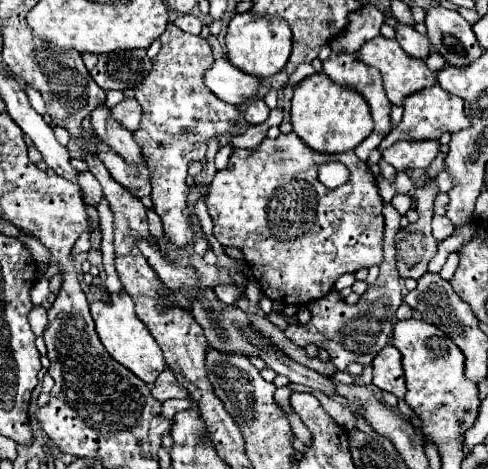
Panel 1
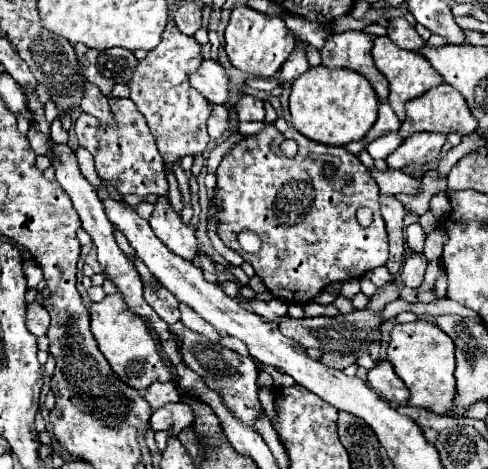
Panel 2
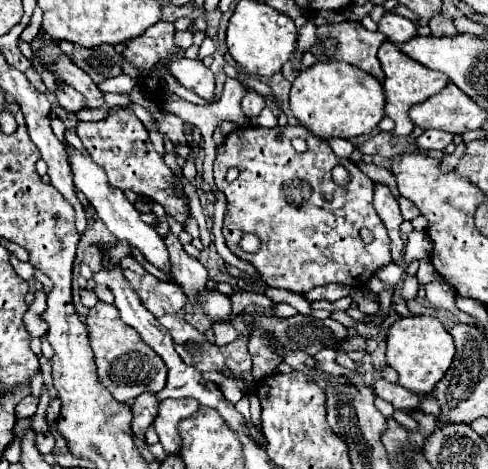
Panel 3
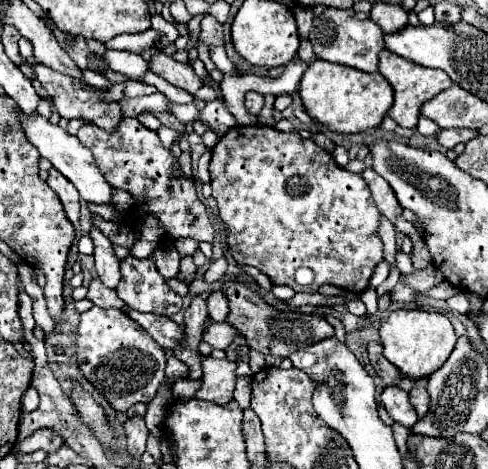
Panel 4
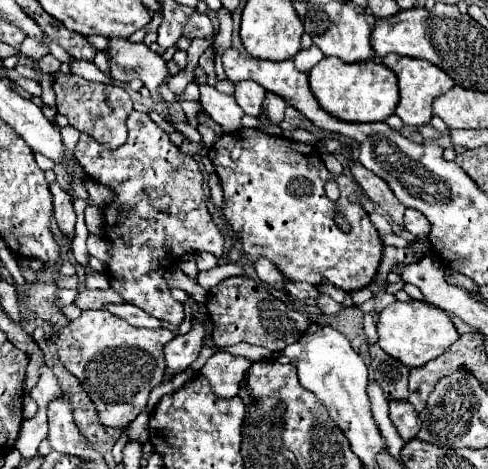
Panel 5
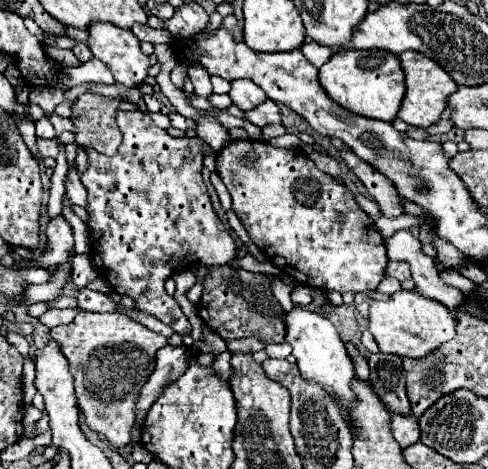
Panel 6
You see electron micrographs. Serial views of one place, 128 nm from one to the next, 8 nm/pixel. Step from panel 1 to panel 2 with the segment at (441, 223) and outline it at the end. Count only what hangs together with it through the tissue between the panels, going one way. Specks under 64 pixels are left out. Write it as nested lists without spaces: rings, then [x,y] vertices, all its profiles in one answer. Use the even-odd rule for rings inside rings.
[[[434,228],[434,230],[428,234],[426,244],[424,244],[424,256],[426,256],[428,262],[438,260],[438,258],[442,256],[442,246],[444,246],[444,242],[446,242],[446,234],[444,234],[444,230]]]

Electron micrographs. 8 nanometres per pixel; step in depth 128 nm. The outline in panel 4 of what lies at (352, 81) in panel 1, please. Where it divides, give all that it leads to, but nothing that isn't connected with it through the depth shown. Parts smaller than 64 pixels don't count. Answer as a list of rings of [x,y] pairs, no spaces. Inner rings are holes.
[[[328,6],[320,16],[314,18],[314,24],[310,30],[310,42],[314,46],[316,58],[320,60],[344,64],[364,72],[376,72],[378,52],[384,50],[384,32],[370,18],[358,20],[352,10],[340,10],[340,8]]]

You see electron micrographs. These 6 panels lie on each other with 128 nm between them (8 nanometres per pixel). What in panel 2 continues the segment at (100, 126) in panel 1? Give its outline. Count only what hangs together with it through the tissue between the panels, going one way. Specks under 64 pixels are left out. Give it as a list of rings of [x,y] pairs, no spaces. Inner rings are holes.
[[[84,80],[84,98],[80,102],[80,108],[82,108],[82,112],[92,114],[94,118],[104,122],[106,126],[114,126],[114,118],[112,118],[110,106],[108,106],[108,98],[100,92],[100,88],[96,88],[88,80]]]

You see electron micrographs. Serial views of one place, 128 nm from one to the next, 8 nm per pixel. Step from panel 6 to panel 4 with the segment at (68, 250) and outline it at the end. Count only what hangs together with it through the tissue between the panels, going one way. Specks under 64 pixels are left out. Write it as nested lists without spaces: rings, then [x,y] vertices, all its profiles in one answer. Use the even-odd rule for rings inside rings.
[[[50,170],[48,186],[58,194],[68,220],[72,224],[78,224],[78,218],[80,218],[80,196],[78,196],[76,188],[72,188],[72,184],[56,170]]]

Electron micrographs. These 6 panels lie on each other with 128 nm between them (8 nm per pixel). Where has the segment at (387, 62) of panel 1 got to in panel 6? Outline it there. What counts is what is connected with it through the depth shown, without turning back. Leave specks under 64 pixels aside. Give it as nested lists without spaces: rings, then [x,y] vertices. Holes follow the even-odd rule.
[[[402,52],[400,62],[406,74],[406,96],[402,100],[402,108],[398,112],[398,118],[406,124],[428,128],[436,120],[440,120],[440,114],[444,112],[448,104],[448,96],[458,90],[458,84],[440,68],[434,60],[426,58],[420,52]]]

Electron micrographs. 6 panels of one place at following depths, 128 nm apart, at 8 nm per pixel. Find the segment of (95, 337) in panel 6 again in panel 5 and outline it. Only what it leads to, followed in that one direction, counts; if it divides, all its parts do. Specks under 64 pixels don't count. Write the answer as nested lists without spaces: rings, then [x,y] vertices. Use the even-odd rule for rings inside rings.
[[[84,310],[60,330],[56,346],[60,362],[80,380],[82,388],[92,398],[100,424],[124,430],[146,408],[148,394],[162,384],[166,366],[162,348],[172,338],[174,334],[168,328],[136,328],[112,316],[108,310]]]

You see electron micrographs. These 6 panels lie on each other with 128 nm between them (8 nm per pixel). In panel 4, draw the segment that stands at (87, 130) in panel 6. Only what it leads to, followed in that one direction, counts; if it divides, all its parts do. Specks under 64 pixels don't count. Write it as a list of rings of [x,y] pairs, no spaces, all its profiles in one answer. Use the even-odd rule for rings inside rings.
[[[36,64],[34,66],[34,72],[36,72],[36,80],[48,90],[48,94],[52,96],[56,108],[58,108],[58,114],[62,118],[82,118],[84,122],[90,122],[90,124],[96,124],[98,128],[104,128],[106,132],[114,132],[122,120],[122,108],[120,108],[120,100],[106,100],[102,94],[108,90],[108,88],[96,88],[96,86],[90,86],[90,84],[84,84],[84,82],[78,82],[78,80],[72,80],[70,76],[64,76],[48,66],[42,66],[42,64]]]

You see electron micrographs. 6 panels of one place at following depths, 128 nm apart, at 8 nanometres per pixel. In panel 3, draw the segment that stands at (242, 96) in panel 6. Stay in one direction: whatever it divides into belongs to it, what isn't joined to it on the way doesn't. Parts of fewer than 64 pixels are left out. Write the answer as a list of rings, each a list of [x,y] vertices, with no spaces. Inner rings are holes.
[[[252,90],[246,92],[246,96],[242,98],[242,110],[244,110],[244,114],[246,114],[250,120],[254,120],[254,118],[262,112],[264,104],[266,104],[266,100],[264,100],[260,94],[252,92]]]

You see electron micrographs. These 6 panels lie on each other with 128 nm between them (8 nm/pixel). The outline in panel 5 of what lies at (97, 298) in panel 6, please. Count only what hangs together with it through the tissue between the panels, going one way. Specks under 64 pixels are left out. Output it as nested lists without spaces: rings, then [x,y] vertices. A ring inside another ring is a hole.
[[[106,304],[106,310],[112,312],[114,316],[130,322],[132,326],[140,328],[160,328],[160,320],[148,316],[144,310],[132,306],[132,304]]]

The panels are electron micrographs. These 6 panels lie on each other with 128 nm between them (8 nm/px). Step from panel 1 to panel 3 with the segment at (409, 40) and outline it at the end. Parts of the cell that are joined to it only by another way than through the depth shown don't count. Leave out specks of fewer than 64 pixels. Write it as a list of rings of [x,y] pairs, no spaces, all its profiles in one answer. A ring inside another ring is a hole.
[[[384,12],[384,16],[378,22],[378,30],[394,44],[408,42],[410,38],[416,36],[416,26],[408,18],[394,14],[394,12]]]

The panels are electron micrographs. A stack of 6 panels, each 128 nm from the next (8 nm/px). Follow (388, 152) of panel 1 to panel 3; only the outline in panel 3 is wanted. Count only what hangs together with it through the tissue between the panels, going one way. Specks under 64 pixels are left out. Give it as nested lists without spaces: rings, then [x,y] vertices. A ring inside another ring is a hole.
[[[426,130],[416,142],[420,150],[444,150],[452,142],[454,134],[444,132],[444,130]]]

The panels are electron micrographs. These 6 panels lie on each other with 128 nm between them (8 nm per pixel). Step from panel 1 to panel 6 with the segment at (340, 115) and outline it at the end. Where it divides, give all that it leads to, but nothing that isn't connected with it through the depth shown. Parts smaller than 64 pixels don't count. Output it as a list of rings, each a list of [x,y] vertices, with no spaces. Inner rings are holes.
[[[380,50],[336,52],[320,68],[320,84],[324,86],[326,94],[346,110],[386,122],[392,122],[396,118],[402,98],[406,94],[404,70],[400,66],[400,58],[392,52],[380,52]]]

